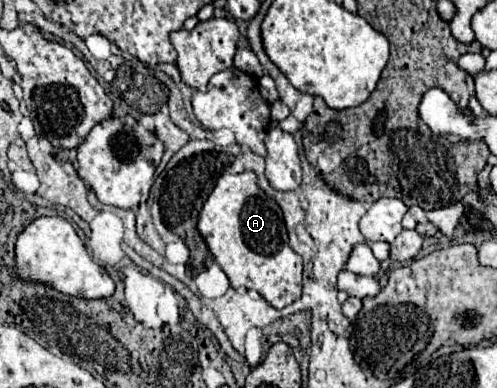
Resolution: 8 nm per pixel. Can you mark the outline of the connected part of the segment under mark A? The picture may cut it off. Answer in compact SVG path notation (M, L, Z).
M253 171L221 175L217 187L203 205L197 229L217 265L227 273L233 289L255 289L275 309L283 309L301 297L303 259L289 245L281 209L259 189Z

